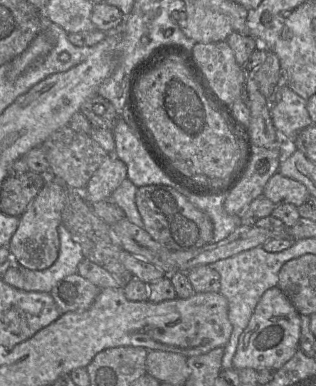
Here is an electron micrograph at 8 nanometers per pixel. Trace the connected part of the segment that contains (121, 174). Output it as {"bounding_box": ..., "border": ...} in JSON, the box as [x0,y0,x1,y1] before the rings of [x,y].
{"bounding_box":[81,155,127,203],"border":[[[111,155],[92,175],[81,191],[89,203],[99,202],[111,194],[127,178],[127,166],[115,155]]]}

